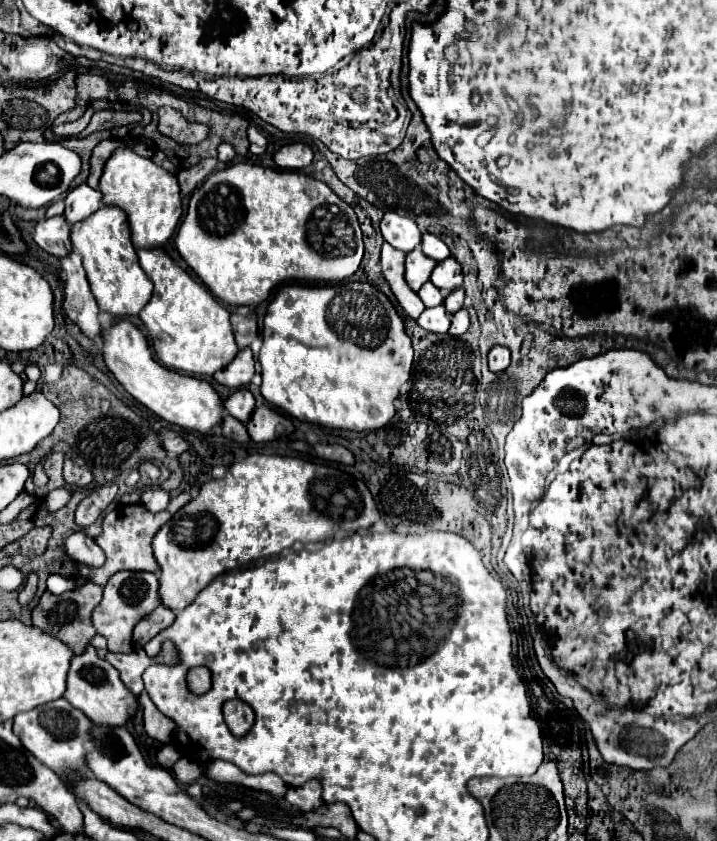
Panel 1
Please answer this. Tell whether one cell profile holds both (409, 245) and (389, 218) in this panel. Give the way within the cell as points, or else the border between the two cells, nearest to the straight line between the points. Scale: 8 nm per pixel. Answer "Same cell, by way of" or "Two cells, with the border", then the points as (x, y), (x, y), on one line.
Same cell, by way of (397, 229), (393, 220)

